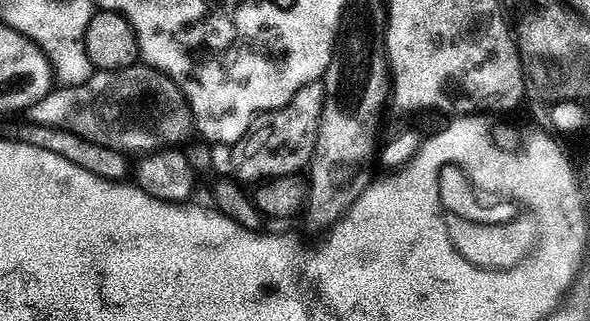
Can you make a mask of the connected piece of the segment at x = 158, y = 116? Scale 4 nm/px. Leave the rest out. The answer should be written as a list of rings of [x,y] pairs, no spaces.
[[[134,65],[118,71],[94,70],[87,81],[70,87],[54,86],[53,90],[43,96],[35,106],[27,112],[28,122],[39,125],[51,125],[59,129],[67,129],[71,133],[79,133],[79,137],[87,137],[87,141],[95,141],[95,145],[107,145],[122,153],[152,153],[170,145],[181,145],[193,127],[193,118],[181,90],[163,73],[154,67]]]

